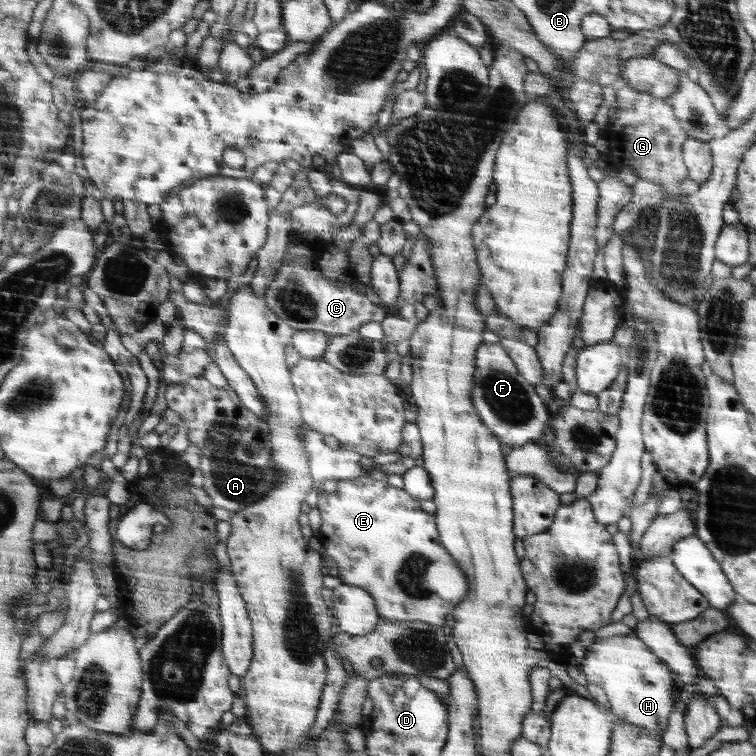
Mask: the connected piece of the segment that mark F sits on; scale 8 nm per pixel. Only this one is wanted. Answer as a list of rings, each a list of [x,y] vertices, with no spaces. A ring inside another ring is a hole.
[[[482,343],[482,346],[478,347],[474,367],[474,388],[470,398],[473,399],[474,410],[477,410],[482,422],[509,449],[520,447],[532,438],[538,438],[546,428],[548,410],[542,398],[534,392],[534,386],[528,384],[524,376],[520,376],[509,351],[500,343]]]

